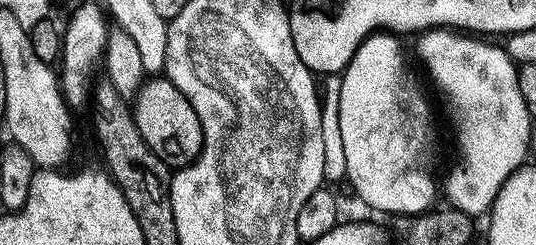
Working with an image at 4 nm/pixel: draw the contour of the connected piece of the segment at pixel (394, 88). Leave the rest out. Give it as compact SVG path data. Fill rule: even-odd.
M379 31L374 36L369 37L356 51L352 63L341 74L342 90L340 91L340 136L344 139L344 159L348 159L346 168L346 181L354 187L355 193L370 209L375 209L378 213L398 213L397 215L413 215L416 213L429 213L435 208L434 200L440 197L440 185L434 182L434 177L430 174L430 168L434 165L434 140L438 133L434 130L434 109L430 106L428 98L422 94L422 89L418 86L416 78L410 74L410 69L406 66L406 49L401 45L397 36L385 31Z

